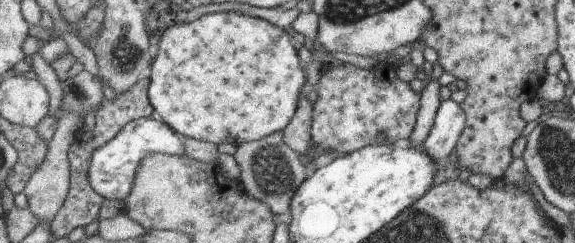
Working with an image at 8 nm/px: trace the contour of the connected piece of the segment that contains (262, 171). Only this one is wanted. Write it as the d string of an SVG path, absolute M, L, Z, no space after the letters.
M281 129L256 141L241 142L232 155L240 170L238 180L242 188L253 198L266 202L275 214L290 211L296 190L311 175L307 174L301 156L286 143L284 136L285 130Z

